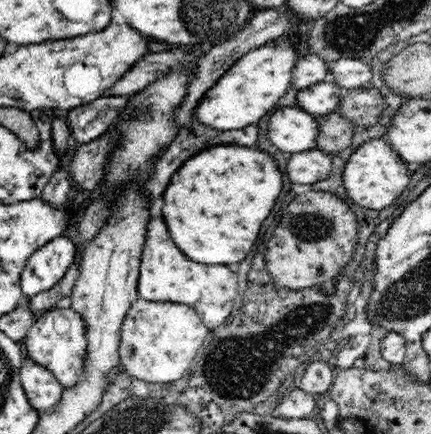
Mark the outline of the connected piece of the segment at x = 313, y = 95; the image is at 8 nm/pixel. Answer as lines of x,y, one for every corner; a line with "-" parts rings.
328,79
299,90
295,104
314,116
326,115
338,108
339,92
340,86

